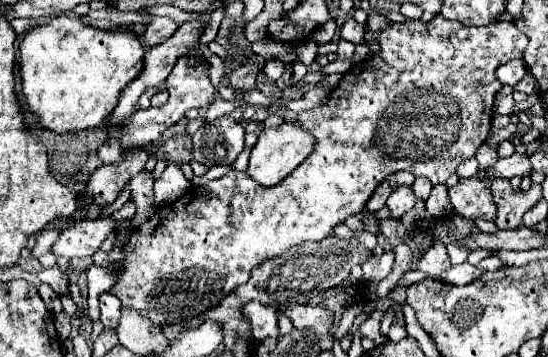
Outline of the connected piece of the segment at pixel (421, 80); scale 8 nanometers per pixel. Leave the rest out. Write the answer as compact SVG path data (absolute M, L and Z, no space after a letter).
M436 16L432 18L430 22L420 22L420 20L408 20L404 24L390 24L390 28L386 28L384 32L380 34L372 34L372 32L366 32L366 40L380 40L380 52L370 56L368 60L352 66L352 70L348 70L344 74L344 78L340 80L338 88L332 90L330 98L314 108L314 110L306 110L306 112L300 112L298 114L298 120L302 124L302 128L306 128L308 132L312 132L316 136L316 146L312 150L312 154L290 174L286 176L286 180L282 180L280 184L276 186L260 186L256 180L252 180L250 176L246 176L248 172L228 172L226 176L218 178L218 180L210 180L208 184L200 186L198 190L192 188L188 190L182 198L178 198L176 202L172 204L162 204L156 208L156 212L146 220L146 224L138 226L128 242L124 244L124 260L120 262L120 268L118 268L118 280L114 284L114 288L110 290L114 296L120 298L122 306L132 306L134 310L138 312L160 312L162 310L162 318L164 318L164 324L172 324L172 322L182 322L182 320L192 320L192 318L198 318L202 316L204 312L208 312L210 308L218 306L236 286L248 282L250 278L250 272L254 268L258 268L262 262L270 260L270 258L276 258L276 256L282 256L286 250L290 250L292 246L298 246L298 244L304 244L304 242L320 242L324 240L326 236L332 234L334 226L344 222L348 216L354 216L354 214L360 214L368 202L368 198L372 196L372 192L376 190L376 186L390 174L398 172L398 170L408 170L408 172L414 172L416 176L424 176L428 178L432 184L444 184L450 174L456 172L458 164L464 162L466 158L474 156L476 150L484 144L488 132L490 132L490 122L492 122L492 104L494 104L494 94L502 88L502 84L494 78L494 72L500 64L512 60L512 58L522 58L524 54L524 48L528 44L528 38L516 28L514 22L492 22L492 24L486 24L486 26L464 26L456 20L446 20L444 16Z

